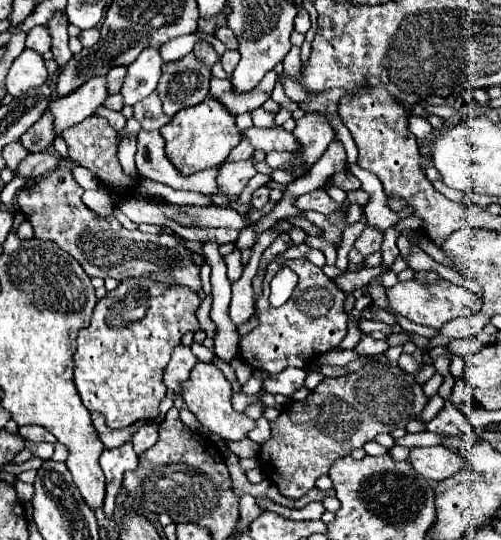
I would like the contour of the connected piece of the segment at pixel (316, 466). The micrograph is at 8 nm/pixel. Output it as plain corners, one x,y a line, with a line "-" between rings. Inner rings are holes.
368,362
358,372
338,378
324,378
304,402
292,402
280,416
270,422
272,436
268,442
262,444
258,454
258,464
264,470
266,478
270,478
278,492
286,498
298,500
306,492
314,488
314,482
324,476
332,464
332,460
348,456
352,448
362,448
368,440
374,440
380,432
392,432
396,428
406,428
412,420
418,420
428,398
422,390
422,384
416,382
412,374
406,374
396,364
382,364
382,362

